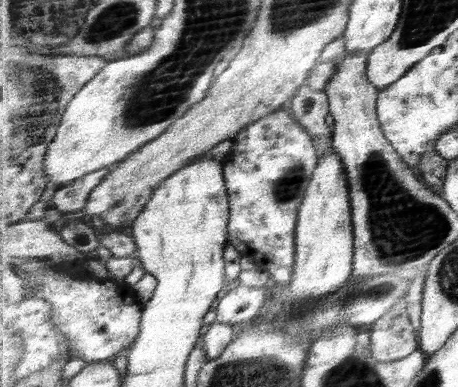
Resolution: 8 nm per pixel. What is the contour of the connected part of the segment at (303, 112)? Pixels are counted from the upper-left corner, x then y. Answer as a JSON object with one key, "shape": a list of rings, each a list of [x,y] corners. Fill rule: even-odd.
{"shape":[[[306,83],[295,96],[291,111],[311,134],[321,157],[334,149],[334,126],[328,125],[331,102],[326,92],[315,91]]]}

